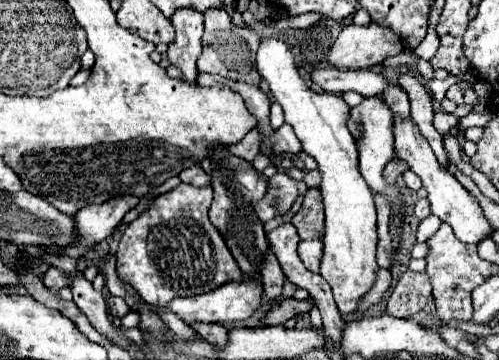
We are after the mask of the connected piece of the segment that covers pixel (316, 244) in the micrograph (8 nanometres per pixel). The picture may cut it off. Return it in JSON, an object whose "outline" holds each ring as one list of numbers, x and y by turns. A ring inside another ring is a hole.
{"outline":[[312,239,312,241,300,241,298,245,298,255,304,261,306,269,312,273,320,271,320,259,322,259,322,239]]}

